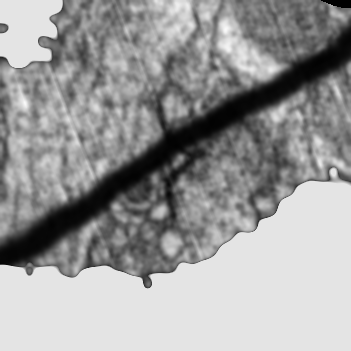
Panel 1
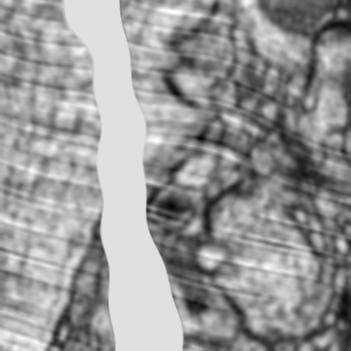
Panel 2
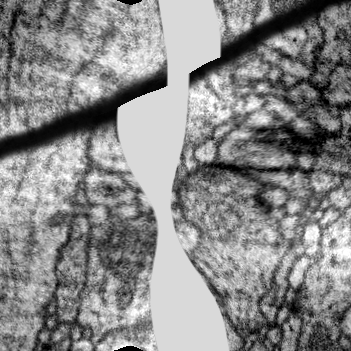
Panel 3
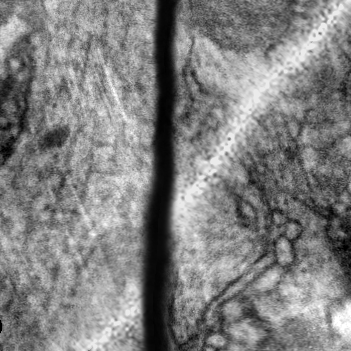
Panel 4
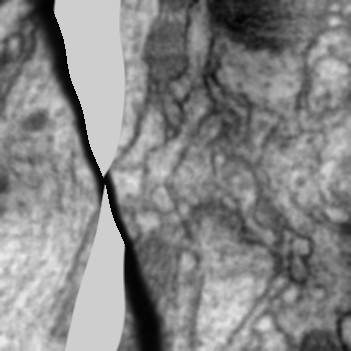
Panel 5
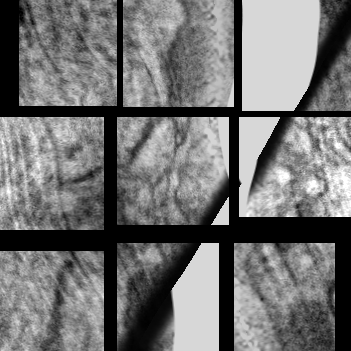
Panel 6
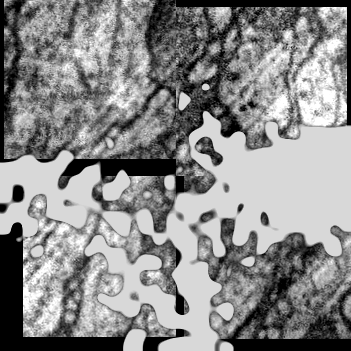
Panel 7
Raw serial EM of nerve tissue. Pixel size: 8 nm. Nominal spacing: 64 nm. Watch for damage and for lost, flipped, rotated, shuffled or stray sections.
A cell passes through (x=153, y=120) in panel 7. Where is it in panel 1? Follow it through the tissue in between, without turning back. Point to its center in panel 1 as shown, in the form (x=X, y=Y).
(x=174, y=105)

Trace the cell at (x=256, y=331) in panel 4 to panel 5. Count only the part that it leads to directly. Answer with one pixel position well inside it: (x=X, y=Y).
(x=274, y=342)

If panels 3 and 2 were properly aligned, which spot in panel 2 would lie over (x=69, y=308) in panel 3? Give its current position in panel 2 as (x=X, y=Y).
(x=79, y=323)

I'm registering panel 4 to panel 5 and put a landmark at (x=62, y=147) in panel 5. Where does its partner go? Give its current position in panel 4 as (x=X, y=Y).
(x=80, y=162)

